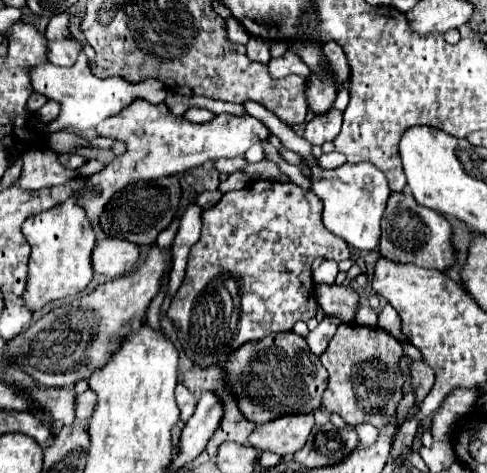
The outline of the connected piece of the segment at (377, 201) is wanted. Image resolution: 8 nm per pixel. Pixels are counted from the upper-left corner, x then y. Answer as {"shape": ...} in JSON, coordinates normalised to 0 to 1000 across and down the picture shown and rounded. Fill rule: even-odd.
{"shape":[[[503,216],[503,228],[507,228],[507,241],[515,245],[528,245],[540,262],[548,262],[552,279],[565,283],[581,309],[589,309],[593,317],[610,321],[618,334],[622,334],[622,351],[630,351],[630,359],[639,364],[639,389],[643,389],[643,406],[663,423],[667,431],[667,444],[663,444],[663,469],[667,478],[700,499],[713,516],[737,524],[737,529],[749,529],[749,524],[770,524],[778,516],[778,469],[782,469],[782,457],[791,448],[791,431],[795,431],[795,419],[803,410],[799,393],[795,393],[795,376],[791,368],[770,355],[770,347],[762,342],[737,342],[737,347],[704,347],[696,355],[655,355],[655,347],[647,347],[647,330],[643,330],[643,304],[630,304],[626,292],[610,288],[598,266],[581,262],[561,237],[552,237],[548,228],[540,228],[536,220],[524,220],[524,216]]]}

